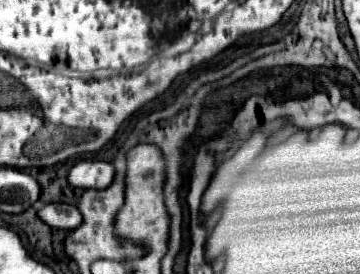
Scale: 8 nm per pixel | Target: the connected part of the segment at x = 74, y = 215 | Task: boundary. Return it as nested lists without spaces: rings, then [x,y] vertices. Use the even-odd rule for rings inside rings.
[[[45,204],[37,216],[51,228],[61,228],[61,230],[73,230],[81,224],[81,214],[75,206],[71,204]]]

